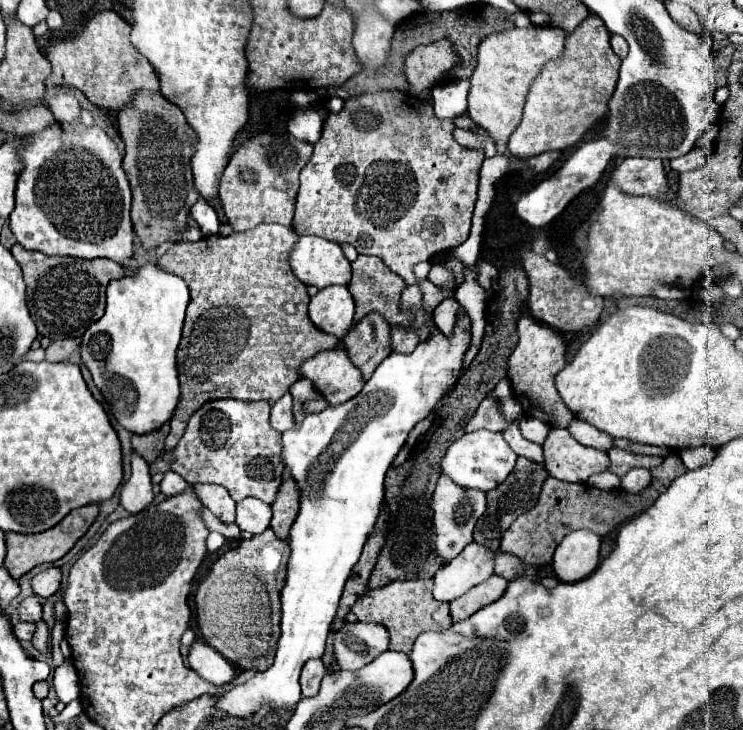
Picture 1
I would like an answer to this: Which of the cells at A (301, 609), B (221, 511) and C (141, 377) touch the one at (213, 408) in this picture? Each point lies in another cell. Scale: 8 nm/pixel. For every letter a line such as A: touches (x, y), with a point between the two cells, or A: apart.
A: touches (280, 452)
B: touches (218, 484)
C: apart

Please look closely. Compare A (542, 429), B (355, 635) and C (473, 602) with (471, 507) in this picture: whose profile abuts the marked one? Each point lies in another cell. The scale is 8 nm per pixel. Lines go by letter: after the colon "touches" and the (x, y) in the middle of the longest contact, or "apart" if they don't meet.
A: apart
B: apart
C: apart

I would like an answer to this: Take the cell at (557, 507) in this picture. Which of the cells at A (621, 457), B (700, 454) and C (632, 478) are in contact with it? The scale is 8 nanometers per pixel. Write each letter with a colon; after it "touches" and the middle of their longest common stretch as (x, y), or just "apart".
A: touches (659, 464)
B: touches (682, 461)
C: touches (640, 491)

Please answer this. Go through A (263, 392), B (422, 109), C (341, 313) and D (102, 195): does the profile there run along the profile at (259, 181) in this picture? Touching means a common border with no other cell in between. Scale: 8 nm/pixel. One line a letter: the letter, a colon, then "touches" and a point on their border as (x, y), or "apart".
A: touches (263, 223)
B: touches (299, 184)
C: apart
D: apart

